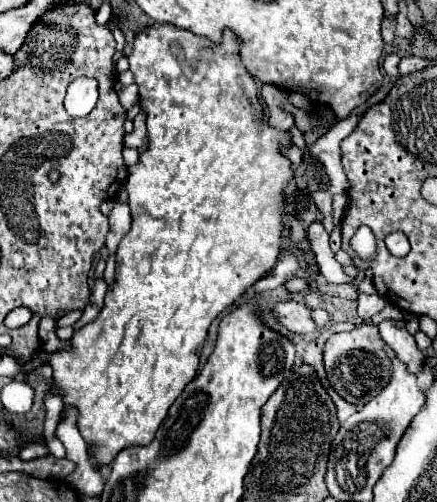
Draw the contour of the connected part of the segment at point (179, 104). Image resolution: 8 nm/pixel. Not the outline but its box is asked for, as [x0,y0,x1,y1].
[48,24,294,464]

